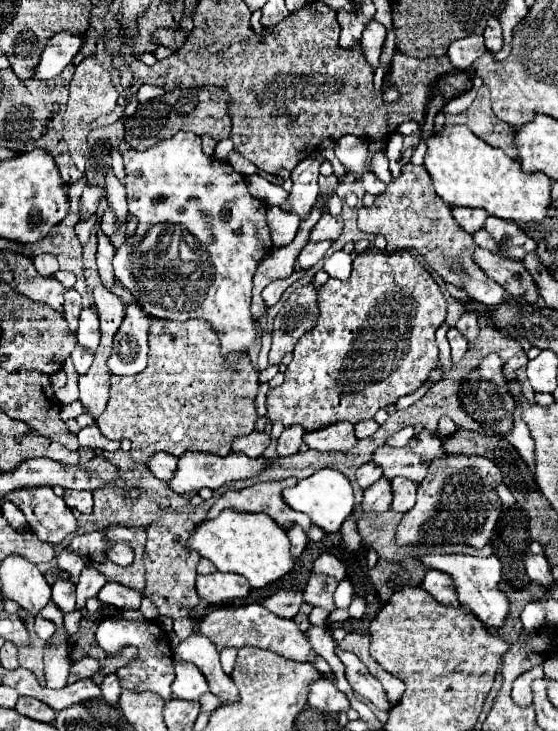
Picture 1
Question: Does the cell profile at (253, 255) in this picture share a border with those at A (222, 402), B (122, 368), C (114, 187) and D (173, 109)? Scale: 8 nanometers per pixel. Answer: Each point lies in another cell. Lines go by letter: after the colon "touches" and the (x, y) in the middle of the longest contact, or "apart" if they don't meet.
A: touches (216, 335)
B: touches (144, 311)
C: touches (126, 198)
D: touches (166, 138)

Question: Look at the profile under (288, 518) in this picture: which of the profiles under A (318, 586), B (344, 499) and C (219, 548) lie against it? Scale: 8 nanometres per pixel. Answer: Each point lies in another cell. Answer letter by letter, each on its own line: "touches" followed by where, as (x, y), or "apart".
A: apart
B: touches (293, 507)
C: touches (251, 512)

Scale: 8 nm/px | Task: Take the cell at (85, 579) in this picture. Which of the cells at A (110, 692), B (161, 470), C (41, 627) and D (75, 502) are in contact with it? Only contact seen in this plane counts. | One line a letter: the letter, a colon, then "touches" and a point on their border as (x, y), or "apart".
A: apart
B: apart
C: apart
D: apart

